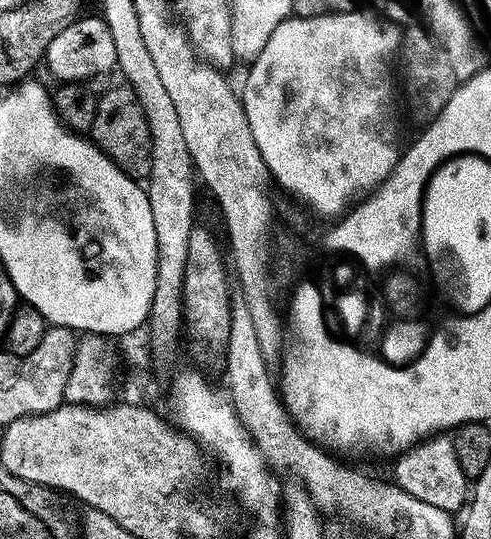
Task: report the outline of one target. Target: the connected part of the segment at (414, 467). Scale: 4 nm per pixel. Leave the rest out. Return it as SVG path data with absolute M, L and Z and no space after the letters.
M437 434L429 436L413 444L411 448L399 453L395 457L396 485L433 506L441 507L451 513L465 507L470 496L470 477L462 470L458 462L458 454L454 454L454 442L451 435Z

